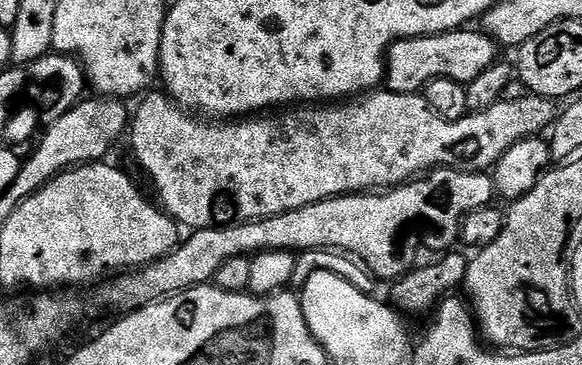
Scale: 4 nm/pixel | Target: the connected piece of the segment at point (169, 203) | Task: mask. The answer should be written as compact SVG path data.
M376 90L327 106L296 106L279 114L244 118L239 122L209 122L186 114L163 91L151 92L139 101L141 104L136 112L134 108L130 120L132 152L141 170L152 179L163 211L188 230L265 220L335 196L395 188L433 168L487 173L510 146L547 133L558 115L557 105L548 97L529 94L518 98L518 102L503 99L490 106L490 110L469 112L458 122L446 122L426 106L423 95Z

